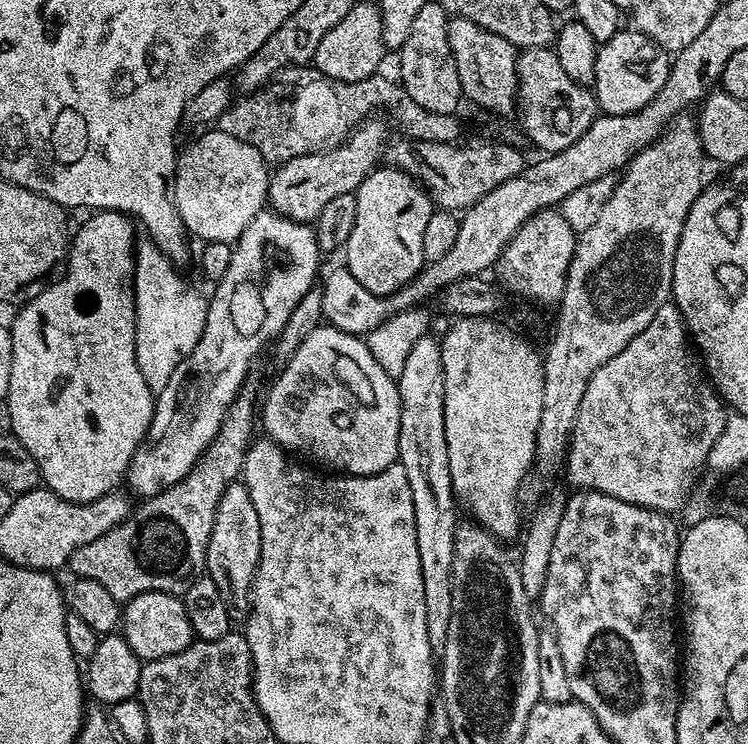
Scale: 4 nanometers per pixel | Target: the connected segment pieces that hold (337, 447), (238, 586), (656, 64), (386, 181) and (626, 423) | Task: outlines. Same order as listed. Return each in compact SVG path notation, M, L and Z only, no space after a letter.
M331 326L316 328L314 334L309 334L306 338L306 342L302 342L302 346L298 346L294 358L290 358L290 362L287 366L279 369L278 375L280 375L280 377L273 382L272 389L268 392L268 397L266 397L265 400L263 397L262 400L262 432L264 428L263 435L267 437L267 439L273 440L276 445L283 448L284 451L289 454L295 454L297 457L305 456L305 458L300 458L303 458L305 461L313 460L313 462L308 461L313 465L325 464L325 466L328 467L325 469L345 476L373 476L382 470L386 470L391 464L397 463L400 454L398 450L400 389L397 381L390 374L386 374L386 370L382 370L382 366L378 366L374 354L370 354L367 343L365 343L361 337L350 334L349 332L343 332Z
M237 482L228 487L226 494L222 494L222 502L218 502L218 514L214 518L214 530L210 534L206 554L206 574L214 578L218 585L218 590L222 593L222 602L226 602L233 622L247 621L259 561L258 510L254 510L250 490L246 490L243 482Z
M621 30L610 42L599 45L596 54L594 95L599 111L605 116L630 116L655 98L668 80L669 53L663 52L646 34Z
M394 166L373 168L356 187L355 194L358 214L354 217L354 230L350 230L348 243L342 249L343 263L366 290L386 297L410 283L424 267L422 234L434 205L416 179Z
M671 302L663 304L658 310L658 314L654 314L650 326L646 326L646 330L642 330L642 334L638 334L638 338L634 338L634 342L630 342L630 346L626 346L626 350L622 350L622 354L614 354L614 358L610 358L610 362L606 362L606 366L602 366L594 374L594 378L590 378L590 382L586 386L586 394L582 394L582 406L578 406L578 418L574 422L572 440L568 443L566 451L568 480L573 484L571 487L576 490L610 494L610 498L618 498L622 502L630 502L634 506L642 506L669 514L679 513L693 495L692 487L696 484L696 475L699 474L700 467L703 469L707 465L708 455L710 450L714 450L714 442L718 442L718 434L722 434L725 419L726 405L720 399L716 389L712 387L697 353L690 343L690 333L684 325L682 314L676 309L675 304Z

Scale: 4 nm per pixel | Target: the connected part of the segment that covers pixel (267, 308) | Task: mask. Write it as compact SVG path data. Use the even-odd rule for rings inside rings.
M263 210L253 218L253 221L246 226L246 230L241 234L240 239L236 241L230 258L230 270L226 270L226 274L222 274L222 278L215 281L213 292L210 292L208 302L208 313L206 314L206 326L202 338L198 338L198 346L194 346L194 350L182 361L174 370L174 374L170 374L170 382L166 382L166 386L161 392L155 393L154 399L156 408L152 412L152 421L148 427L148 432L144 436L144 441L138 446L138 450L134 454L134 458L128 467L126 484L132 488L137 488L141 492L141 497L157 496L159 492L164 492L170 486L174 486L178 482L182 482L182 478L186 478L186 474L190 474L190 470L202 458L202 454L210 446L210 442L214 442L214 438L218 434L218 430L222 426L222 418L226 414L226 410L234 402L234 398L240 393L240 388L245 380L249 379L252 363L256 360L256 355L269 344L279 337L280 331L286 326L286 322L290 318L290 313L298 306L298 302L302 302L304 295L317 283L316 271L320 268L320 259L322 253L320 247L316 244L315 231L308 224L300 224L296 220L291 220L285 216L279 216L277 212L271 210Z

